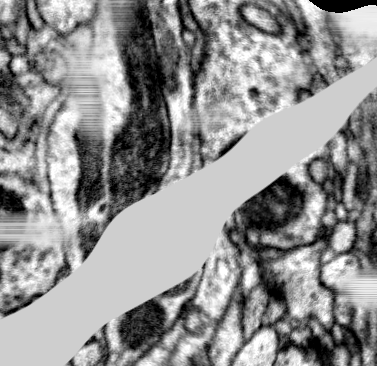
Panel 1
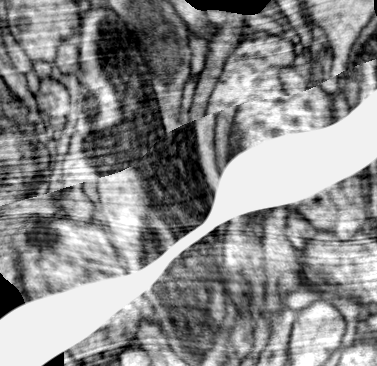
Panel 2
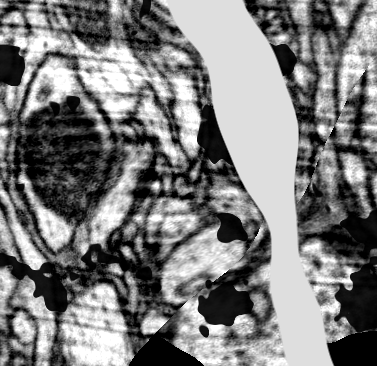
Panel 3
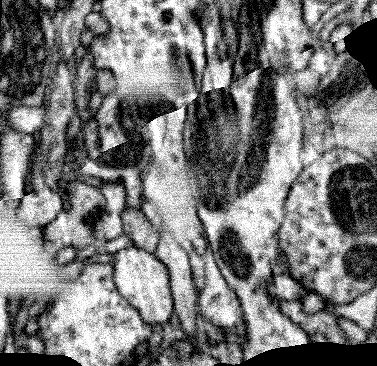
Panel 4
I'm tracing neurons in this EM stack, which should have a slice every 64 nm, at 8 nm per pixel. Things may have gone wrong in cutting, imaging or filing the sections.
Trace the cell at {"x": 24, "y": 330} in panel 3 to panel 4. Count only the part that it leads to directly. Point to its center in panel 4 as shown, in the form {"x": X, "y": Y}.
{"x": 282, "y": 288}

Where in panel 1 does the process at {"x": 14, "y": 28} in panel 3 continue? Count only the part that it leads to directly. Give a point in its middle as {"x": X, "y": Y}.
{"x": 81, "y": 39}

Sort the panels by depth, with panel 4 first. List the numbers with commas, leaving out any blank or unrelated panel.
4, 1, 2, 3

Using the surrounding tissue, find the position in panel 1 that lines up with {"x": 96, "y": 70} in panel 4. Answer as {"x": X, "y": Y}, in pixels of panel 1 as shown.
{"x": 330, "y": 158}

